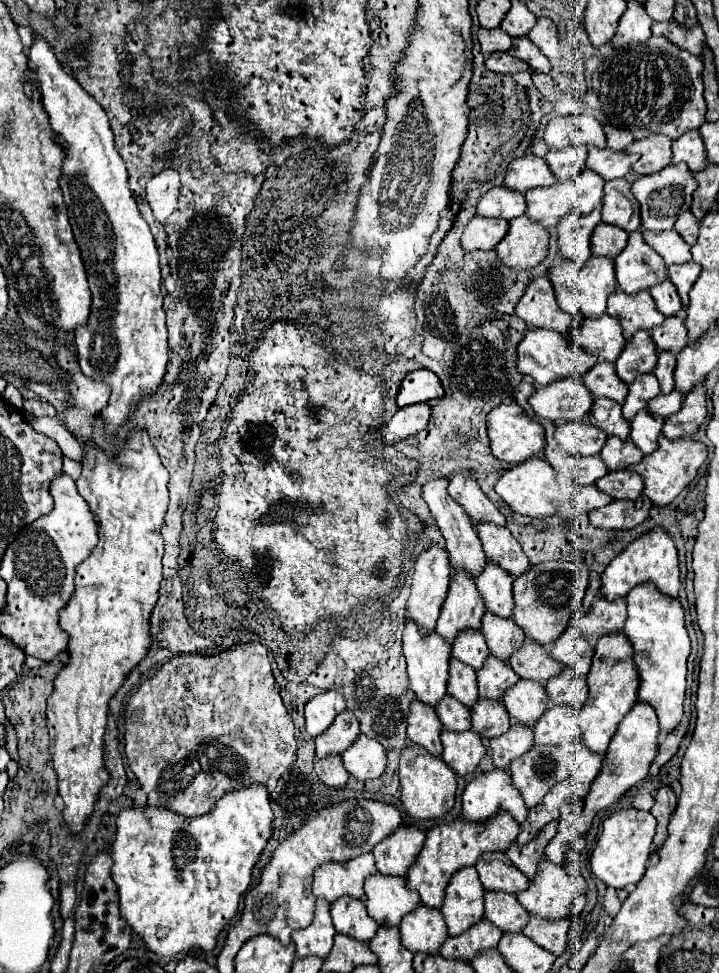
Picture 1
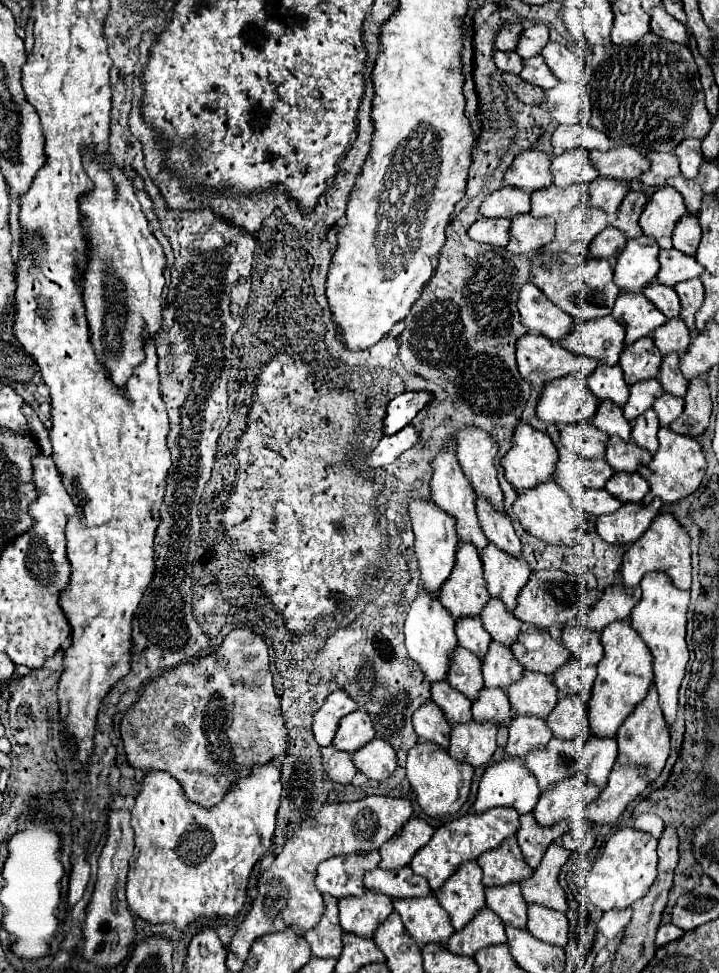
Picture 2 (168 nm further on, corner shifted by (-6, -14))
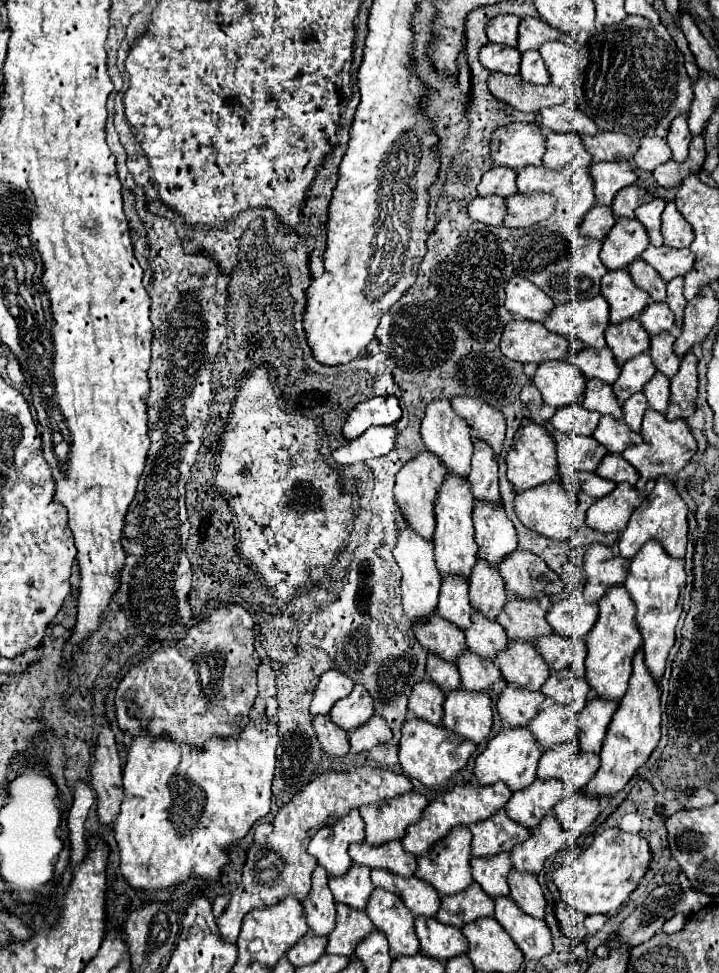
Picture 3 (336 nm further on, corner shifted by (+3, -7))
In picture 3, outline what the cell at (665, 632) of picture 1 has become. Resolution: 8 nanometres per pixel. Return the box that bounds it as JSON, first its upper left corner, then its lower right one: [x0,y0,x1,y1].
[624,543,686,681]

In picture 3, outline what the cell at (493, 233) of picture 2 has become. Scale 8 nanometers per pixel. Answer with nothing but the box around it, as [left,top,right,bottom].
[468,195,506,225]

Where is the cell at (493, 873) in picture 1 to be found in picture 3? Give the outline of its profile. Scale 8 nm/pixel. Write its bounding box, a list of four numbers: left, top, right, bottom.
[472,809,528,857]

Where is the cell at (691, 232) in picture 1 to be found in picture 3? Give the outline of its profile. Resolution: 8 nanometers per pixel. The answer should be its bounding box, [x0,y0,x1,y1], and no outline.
[662,201,692,249]

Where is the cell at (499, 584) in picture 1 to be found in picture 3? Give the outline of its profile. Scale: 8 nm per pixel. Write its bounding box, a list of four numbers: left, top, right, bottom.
[474,499,518,567]

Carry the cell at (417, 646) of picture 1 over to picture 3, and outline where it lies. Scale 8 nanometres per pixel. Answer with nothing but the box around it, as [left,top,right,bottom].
[394,511,440,623]

